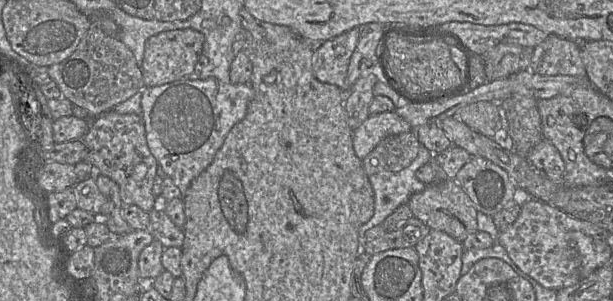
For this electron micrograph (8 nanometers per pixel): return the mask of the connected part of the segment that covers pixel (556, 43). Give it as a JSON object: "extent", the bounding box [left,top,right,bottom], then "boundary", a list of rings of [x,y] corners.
{"extent":[530,35,587,78],"boundary":[[[549,35],[533,48],[530,70],[541,75],[571,75],[587,78],[580,43],[557,35]]]}

